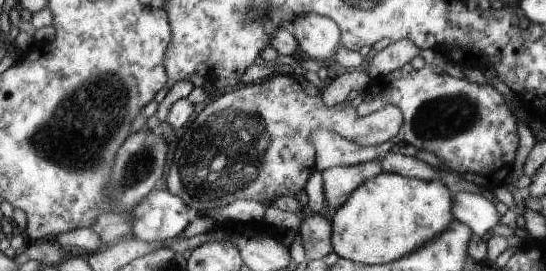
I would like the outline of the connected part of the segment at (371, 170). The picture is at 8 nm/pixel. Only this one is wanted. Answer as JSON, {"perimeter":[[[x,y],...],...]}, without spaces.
{"perimeter":[[[379,159],[353,166],[327,168],[322,171],[326,204],[333,210],[341,208],[355,188],[380,172],[383,172],[383,168]]]}

